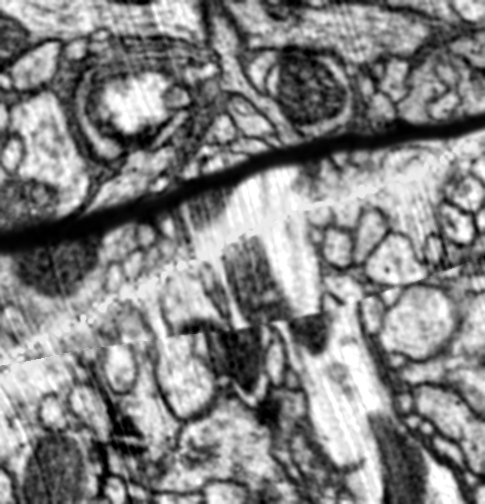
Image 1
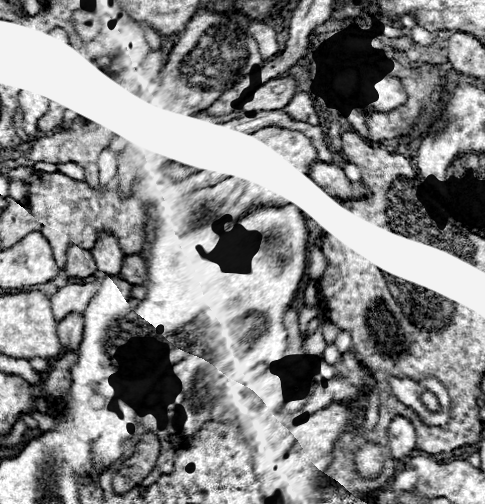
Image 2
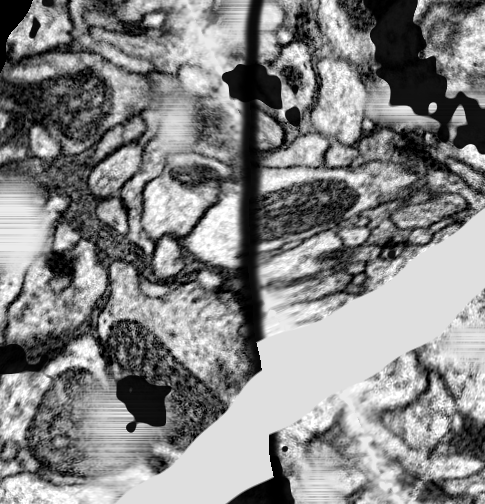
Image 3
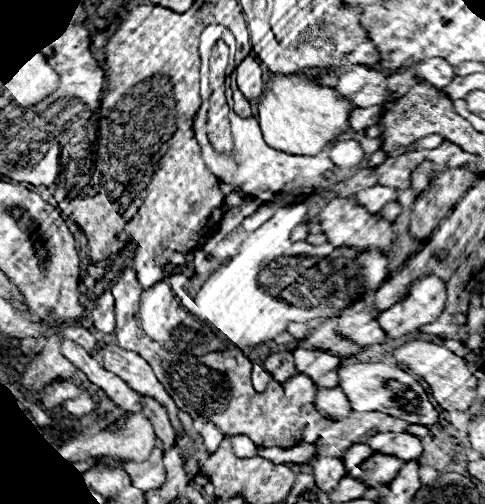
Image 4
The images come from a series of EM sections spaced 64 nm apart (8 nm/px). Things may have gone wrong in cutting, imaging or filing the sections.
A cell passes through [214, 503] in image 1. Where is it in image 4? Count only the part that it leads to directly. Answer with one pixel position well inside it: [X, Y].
[481, 103]

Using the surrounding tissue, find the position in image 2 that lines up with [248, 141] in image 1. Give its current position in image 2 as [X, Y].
[274, 115]

